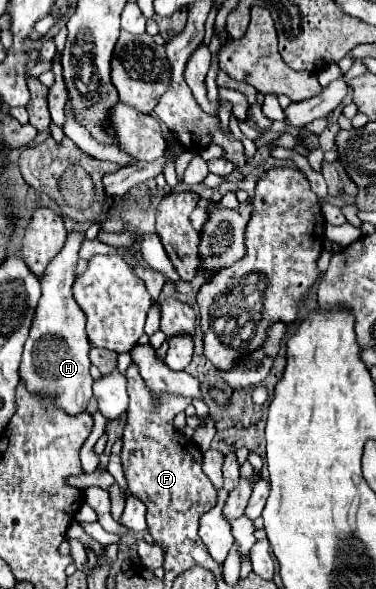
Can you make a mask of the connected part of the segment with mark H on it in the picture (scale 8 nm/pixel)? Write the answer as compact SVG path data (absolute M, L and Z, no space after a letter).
M81 233L67 235L63 251L49 263L41 279L41 301L33 319L29 339L25 343L23 361L19 375L23 377L27 389L39 395L57 397L57 407L75 415L87 409L93 391L93 377L89 375L89 339L85 333L85 313L73 299L73 281L75 265L79 261L79 245L83 241Z

